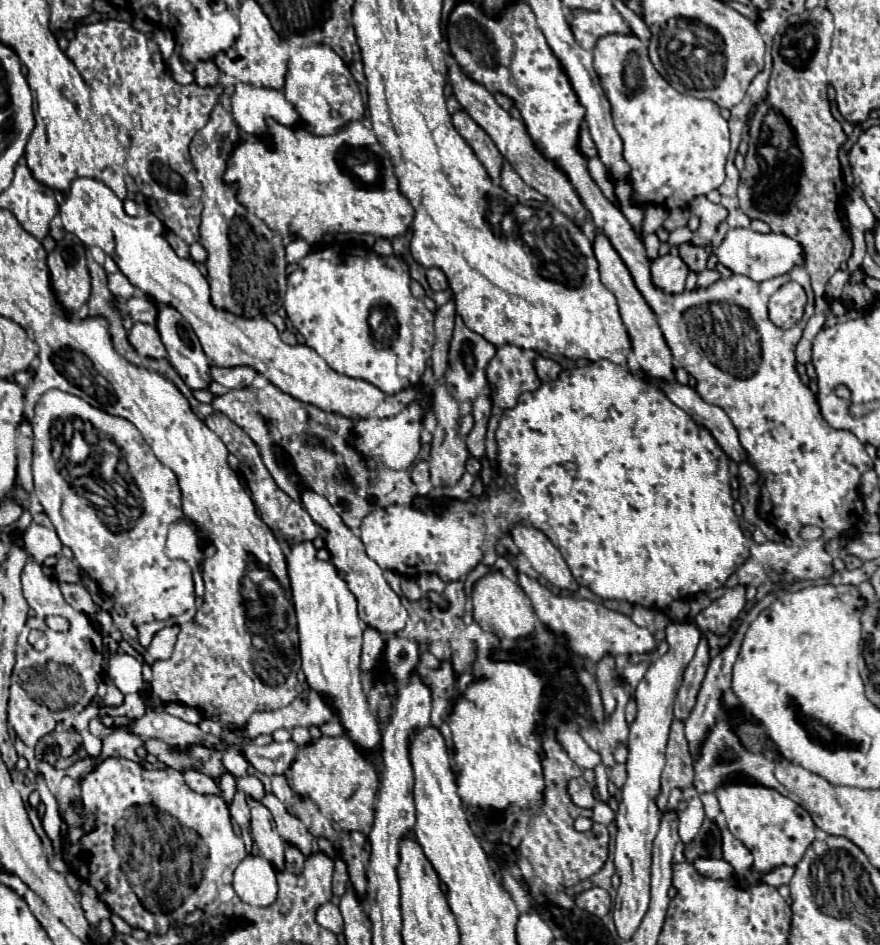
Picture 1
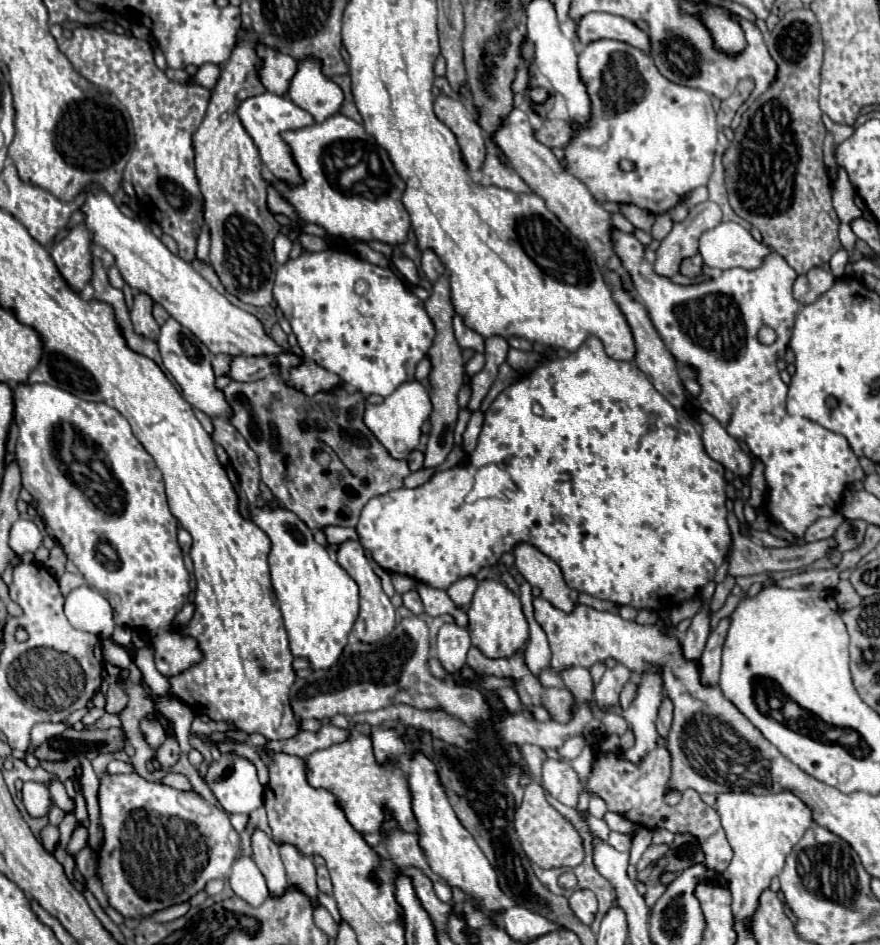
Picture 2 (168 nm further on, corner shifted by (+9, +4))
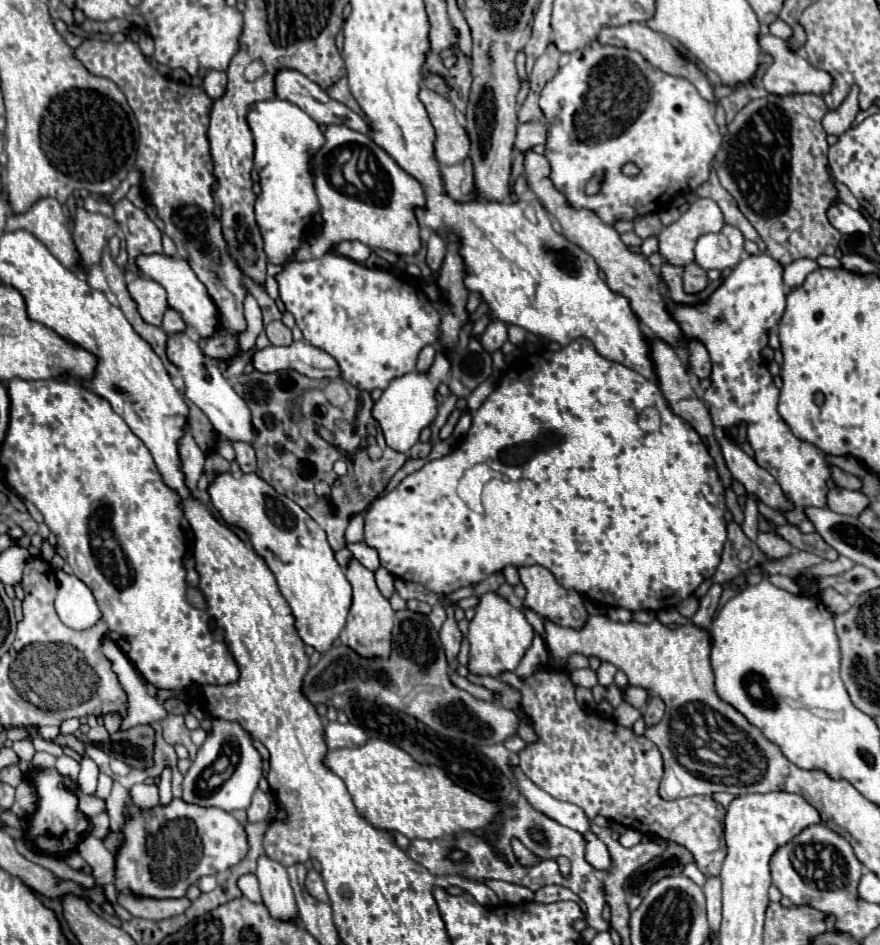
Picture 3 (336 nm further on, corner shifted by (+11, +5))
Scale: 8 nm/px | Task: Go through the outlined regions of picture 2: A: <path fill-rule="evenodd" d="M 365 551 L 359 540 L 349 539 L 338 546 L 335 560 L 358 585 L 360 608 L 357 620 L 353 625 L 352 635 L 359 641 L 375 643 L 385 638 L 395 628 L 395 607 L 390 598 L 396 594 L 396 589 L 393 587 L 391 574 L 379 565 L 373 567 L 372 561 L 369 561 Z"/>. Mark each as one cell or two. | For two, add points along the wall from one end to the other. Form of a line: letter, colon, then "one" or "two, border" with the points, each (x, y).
A: two, border (374, 567), (373, 570), (380, 580), (382, 590), (389, 598)

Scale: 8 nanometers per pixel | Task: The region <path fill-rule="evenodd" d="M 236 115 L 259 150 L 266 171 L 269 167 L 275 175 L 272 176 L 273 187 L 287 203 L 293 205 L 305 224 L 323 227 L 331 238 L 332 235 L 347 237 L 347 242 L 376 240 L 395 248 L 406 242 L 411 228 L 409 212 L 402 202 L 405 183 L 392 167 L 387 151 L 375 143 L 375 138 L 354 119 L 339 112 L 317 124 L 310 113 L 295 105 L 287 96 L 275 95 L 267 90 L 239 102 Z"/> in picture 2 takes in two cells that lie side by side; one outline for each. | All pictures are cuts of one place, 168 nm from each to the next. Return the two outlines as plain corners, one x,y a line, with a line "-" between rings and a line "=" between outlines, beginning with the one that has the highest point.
267,90
239,102
236,115
247,134
253,139
257,150
259,150
259,156
263,160
266,171
269,167
269,171
275,175
272,176
272,179
287,181
291,184
301,184
302,177
300,177
299,168
293,162
291,148
281,139
281,134
288,130
302,129
314,125
313,116
295,105
287,96
275,95
275,93
270,93
=
339,112
323,123
285,131
281,139
291,148
293,162
299,168
302,183
273,180
272,184
281,193
281,197
293,205
301,221
323,227
331,238
332,235
347,237
347,242
376,240
395,248
406,242
411,228
409,212
402,202
405,183
392,167
387,151
375,143
375,138
366,133
359,123

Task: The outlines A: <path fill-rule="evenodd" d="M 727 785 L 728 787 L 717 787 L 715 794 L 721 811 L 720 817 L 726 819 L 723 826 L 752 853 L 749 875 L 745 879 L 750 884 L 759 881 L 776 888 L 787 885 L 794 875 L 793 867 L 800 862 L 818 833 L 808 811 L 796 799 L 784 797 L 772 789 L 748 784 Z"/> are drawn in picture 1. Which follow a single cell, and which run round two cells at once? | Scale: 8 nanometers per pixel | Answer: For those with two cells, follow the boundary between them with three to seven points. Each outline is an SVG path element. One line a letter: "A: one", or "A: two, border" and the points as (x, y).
A: two, border (792, 868), (784, 865), (777, 866), (772, 870), (762, 873), (757, 878), (758, 880)

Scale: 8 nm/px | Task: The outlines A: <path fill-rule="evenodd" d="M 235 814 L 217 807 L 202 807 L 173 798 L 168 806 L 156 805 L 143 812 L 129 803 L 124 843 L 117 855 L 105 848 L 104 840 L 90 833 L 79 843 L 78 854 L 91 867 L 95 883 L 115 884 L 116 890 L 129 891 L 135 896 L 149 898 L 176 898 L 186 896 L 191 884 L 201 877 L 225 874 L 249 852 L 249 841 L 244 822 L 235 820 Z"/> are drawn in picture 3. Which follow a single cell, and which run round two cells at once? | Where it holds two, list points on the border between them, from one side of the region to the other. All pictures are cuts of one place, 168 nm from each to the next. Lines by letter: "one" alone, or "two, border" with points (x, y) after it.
A: two, border (115, 855), (114, 869), (114, 883)

